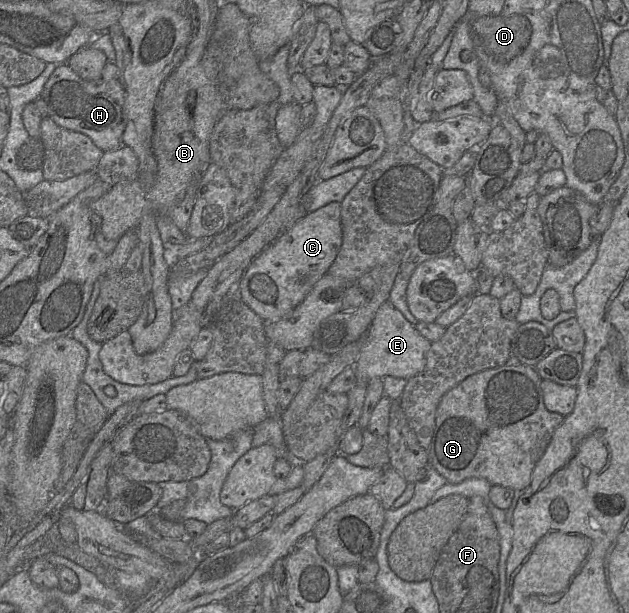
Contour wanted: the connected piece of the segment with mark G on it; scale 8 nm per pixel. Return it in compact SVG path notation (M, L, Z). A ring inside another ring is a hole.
M512 364L473 374L449 390L437 407L434 435L428 449L429 464L452 484L477 477L514 491L526 489L537 462L565 418L546 408L541 381L534 367Z

